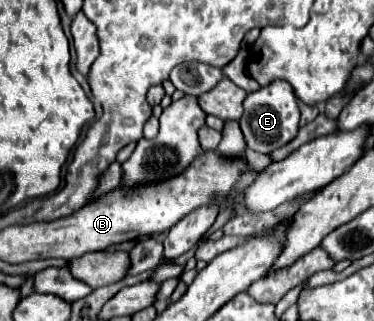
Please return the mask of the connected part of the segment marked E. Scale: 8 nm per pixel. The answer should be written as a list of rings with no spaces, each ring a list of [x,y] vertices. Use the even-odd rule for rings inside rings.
[[[273,81],[259,91],[253,91],[243,101],[245,113],[241,117],[241,131],[245,135],[247,147],[259,153],[271,153],[273,149],[289,143],[299,129],[299,101],[287,81]]]

